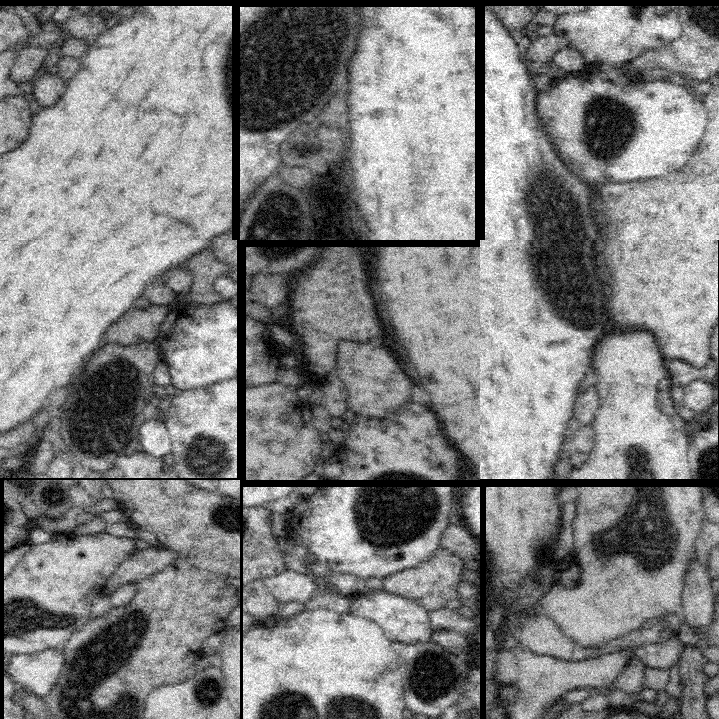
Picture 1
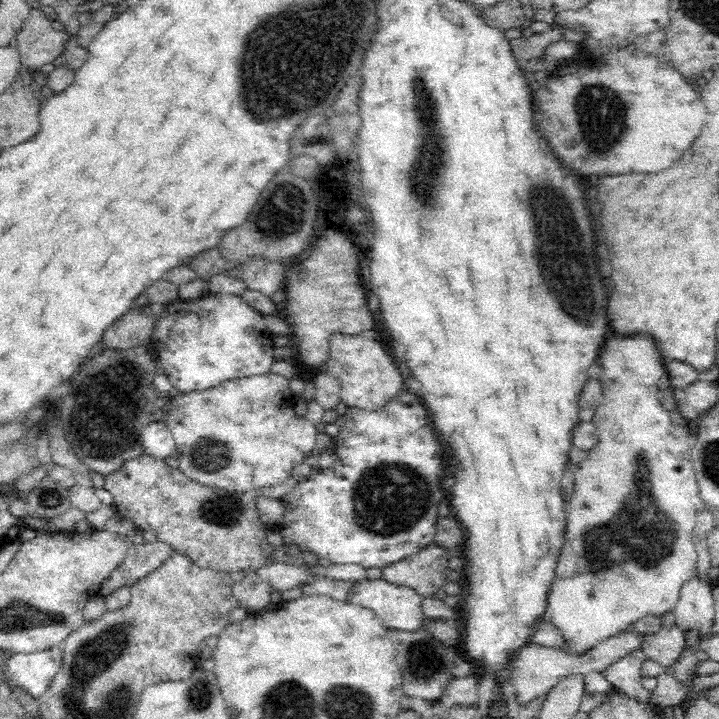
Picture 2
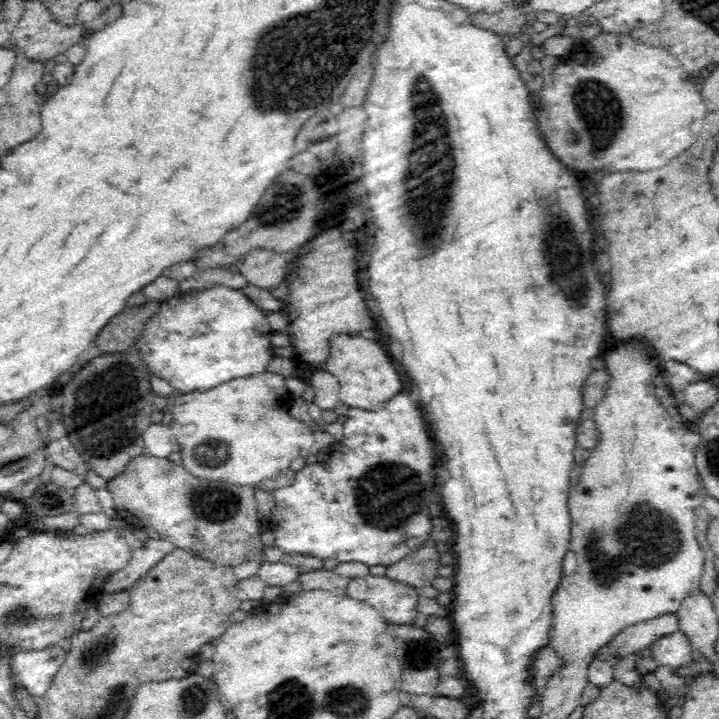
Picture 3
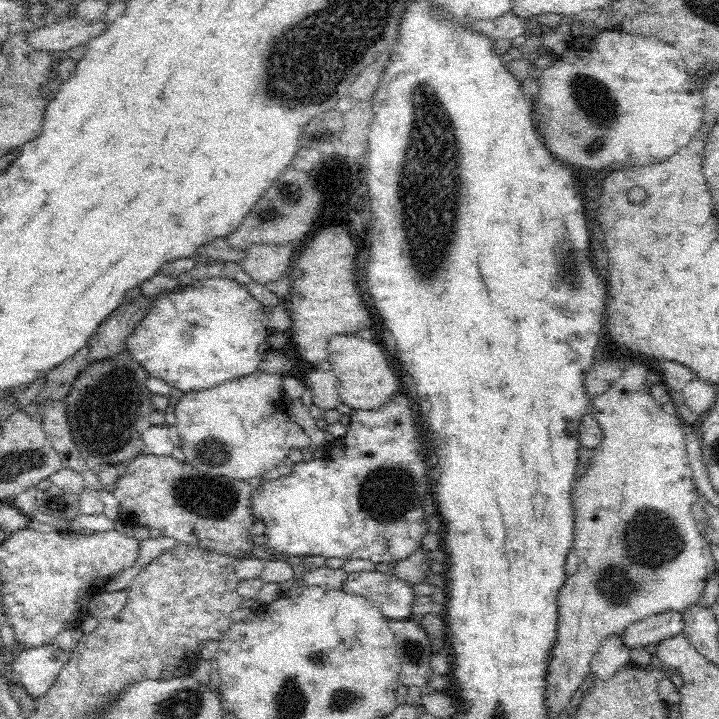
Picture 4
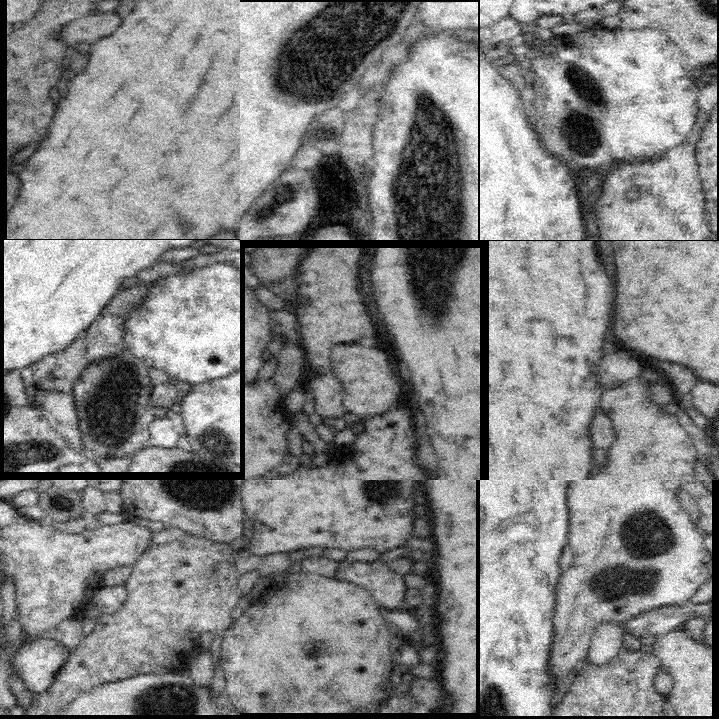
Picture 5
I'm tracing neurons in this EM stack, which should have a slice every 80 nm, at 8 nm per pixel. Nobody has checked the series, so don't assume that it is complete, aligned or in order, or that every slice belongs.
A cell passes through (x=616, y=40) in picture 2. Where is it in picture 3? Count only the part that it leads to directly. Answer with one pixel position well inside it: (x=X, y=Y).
(x=638, y=4)

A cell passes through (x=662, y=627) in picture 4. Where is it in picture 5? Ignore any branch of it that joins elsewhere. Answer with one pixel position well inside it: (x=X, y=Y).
(x=668, y=618)

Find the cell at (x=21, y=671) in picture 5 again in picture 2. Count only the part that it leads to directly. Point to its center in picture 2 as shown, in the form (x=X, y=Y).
(x=35, y=672)

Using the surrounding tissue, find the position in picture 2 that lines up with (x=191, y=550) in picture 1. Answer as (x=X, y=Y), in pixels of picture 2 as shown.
(x=187, y=550)

